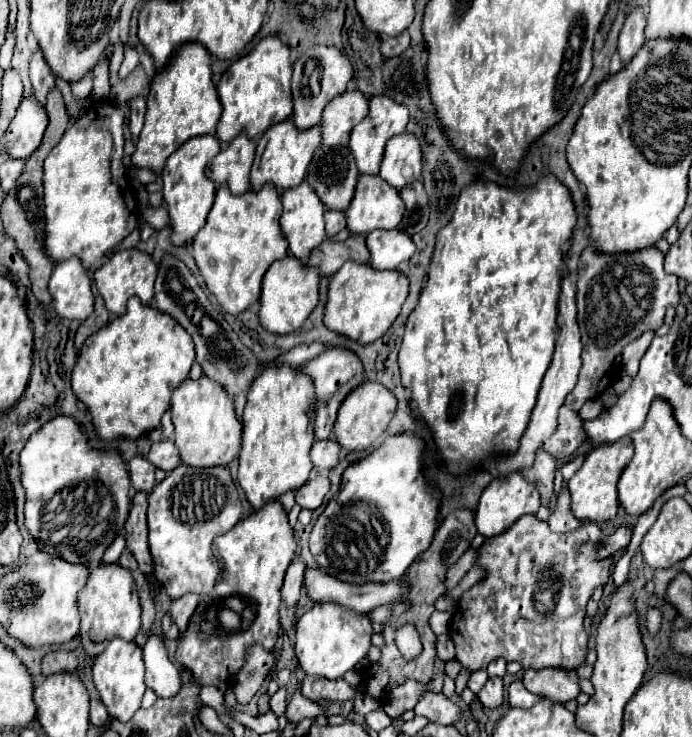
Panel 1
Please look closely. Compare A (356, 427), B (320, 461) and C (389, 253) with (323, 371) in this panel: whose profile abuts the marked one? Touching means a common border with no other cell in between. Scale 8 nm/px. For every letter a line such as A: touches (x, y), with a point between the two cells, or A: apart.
A: touches (342, 403)
B: touches (323, 439)
C: apart

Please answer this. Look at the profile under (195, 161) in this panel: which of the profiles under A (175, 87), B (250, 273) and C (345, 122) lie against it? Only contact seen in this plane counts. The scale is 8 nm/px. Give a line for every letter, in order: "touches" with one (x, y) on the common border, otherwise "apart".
A: touches (181, 146)
B: touches (206, 217)
C: apart

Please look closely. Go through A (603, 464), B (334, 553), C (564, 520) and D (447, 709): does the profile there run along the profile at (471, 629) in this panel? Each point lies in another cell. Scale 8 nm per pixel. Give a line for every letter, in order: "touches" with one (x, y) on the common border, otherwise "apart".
A: touches (590, 521)
B: apart
C: touches (562, 532)
D: apart

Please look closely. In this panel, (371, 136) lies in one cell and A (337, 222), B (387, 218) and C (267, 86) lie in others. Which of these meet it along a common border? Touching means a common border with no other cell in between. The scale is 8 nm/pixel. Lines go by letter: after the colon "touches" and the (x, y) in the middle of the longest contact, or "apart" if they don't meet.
A: apart
B: touches (369, 174)
C: apart

